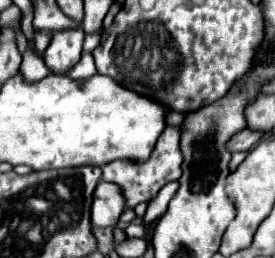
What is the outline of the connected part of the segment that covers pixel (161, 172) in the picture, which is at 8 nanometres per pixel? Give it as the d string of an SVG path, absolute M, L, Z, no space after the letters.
M167 126L161 136L157 138L157 144L151 152L151 156L145 162L135 162L135 160L113 160L103 166L103 180L113 182L121 188L121 194L125 198L127 208L135 208L141 202L149 202L157 196L157 192L173 180L179 180L181 176L181 152L179 152L179 128Z

